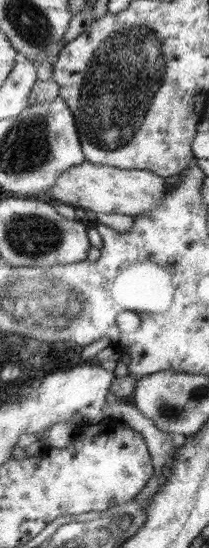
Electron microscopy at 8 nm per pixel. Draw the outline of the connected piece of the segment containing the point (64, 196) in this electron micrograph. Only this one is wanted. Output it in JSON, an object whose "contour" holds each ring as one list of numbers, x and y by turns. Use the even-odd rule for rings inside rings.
{"contour":[[84,160,64,170,48,191,46,198,53,203,82,207,97,214,120,213,134,217,138,214,148,215,150,209,166,197,166,186,163,177,144,169,118,169]]}

